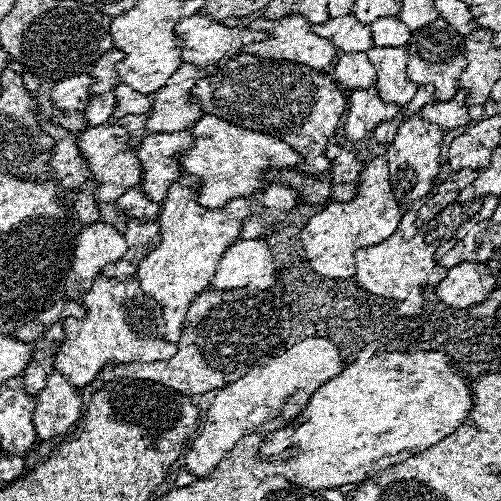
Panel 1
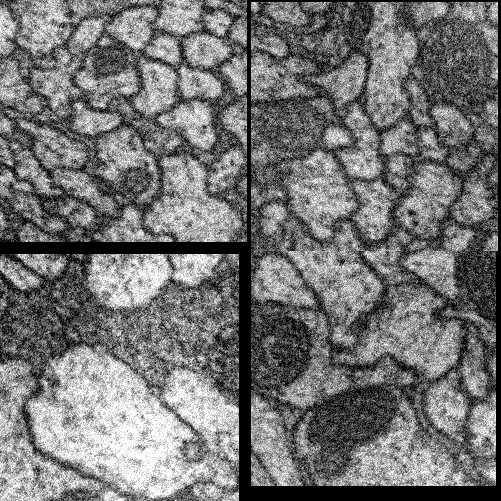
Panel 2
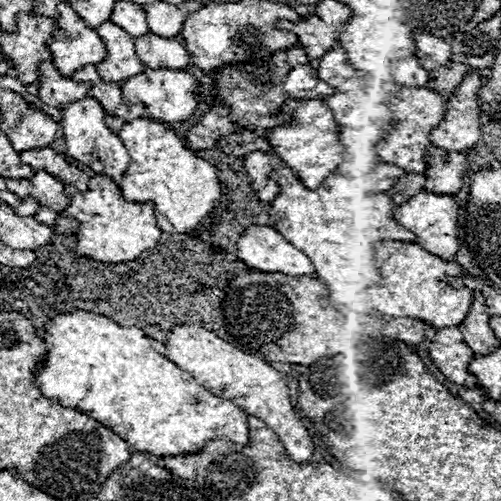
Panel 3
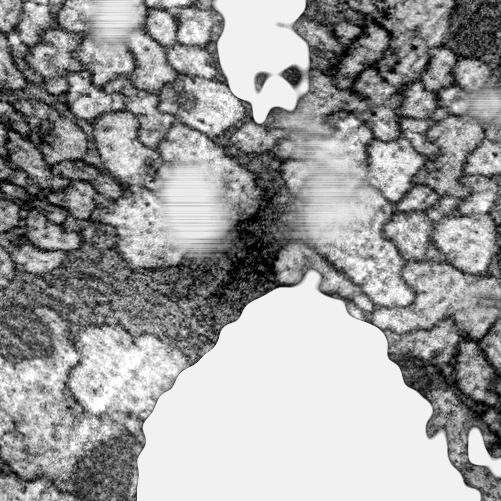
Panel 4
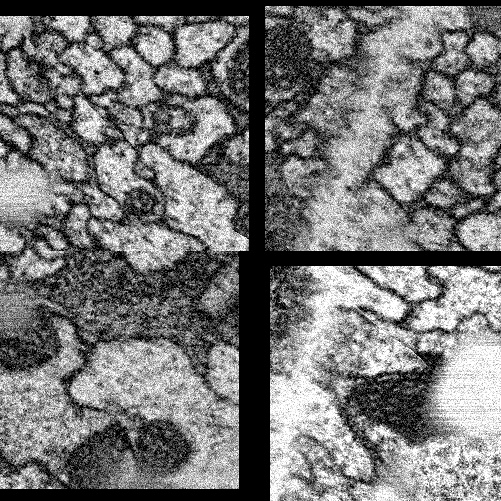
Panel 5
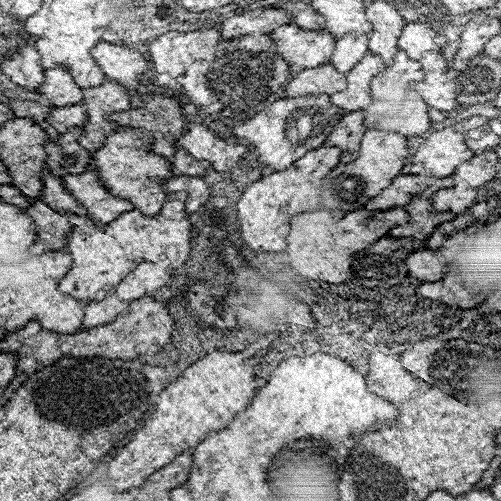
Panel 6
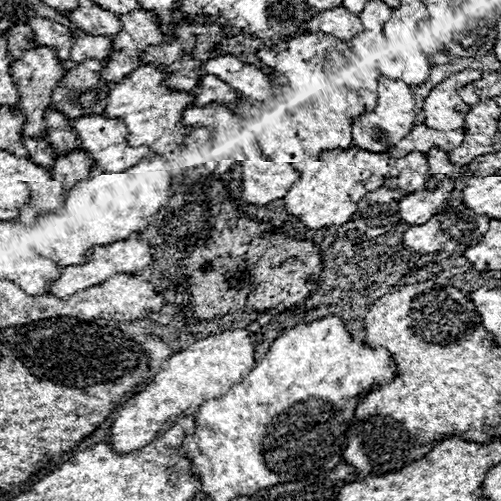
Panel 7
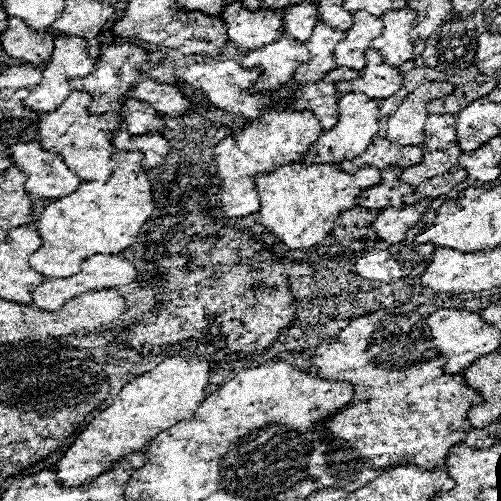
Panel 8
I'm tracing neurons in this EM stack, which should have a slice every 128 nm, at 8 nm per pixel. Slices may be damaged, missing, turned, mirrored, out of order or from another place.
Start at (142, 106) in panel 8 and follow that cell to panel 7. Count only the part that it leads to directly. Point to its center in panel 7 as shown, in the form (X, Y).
(211, 90)

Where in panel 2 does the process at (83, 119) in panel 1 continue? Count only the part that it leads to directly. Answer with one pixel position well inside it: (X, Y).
(460, 161)

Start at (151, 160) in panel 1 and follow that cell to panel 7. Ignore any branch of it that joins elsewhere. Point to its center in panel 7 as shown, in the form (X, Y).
(104, 140)

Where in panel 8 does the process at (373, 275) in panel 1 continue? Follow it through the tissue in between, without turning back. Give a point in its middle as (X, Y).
(300, 203)

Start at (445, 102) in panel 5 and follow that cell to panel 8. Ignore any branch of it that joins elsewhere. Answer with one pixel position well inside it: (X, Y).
(27, 77)

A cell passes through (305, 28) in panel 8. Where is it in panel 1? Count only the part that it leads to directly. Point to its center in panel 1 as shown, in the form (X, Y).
(391, 33)

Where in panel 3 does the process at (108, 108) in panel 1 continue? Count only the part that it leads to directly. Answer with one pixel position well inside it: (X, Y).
(407, 74)

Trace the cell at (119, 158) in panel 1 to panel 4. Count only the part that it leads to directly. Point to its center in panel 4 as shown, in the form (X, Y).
(457, 137)

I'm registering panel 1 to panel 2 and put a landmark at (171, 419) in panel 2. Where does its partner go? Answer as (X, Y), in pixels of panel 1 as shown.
(320, 394)

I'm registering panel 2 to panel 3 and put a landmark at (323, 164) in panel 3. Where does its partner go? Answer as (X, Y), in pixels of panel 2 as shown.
(344, 216)

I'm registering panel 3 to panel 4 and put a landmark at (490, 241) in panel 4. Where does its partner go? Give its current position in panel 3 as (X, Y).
(473, 219)

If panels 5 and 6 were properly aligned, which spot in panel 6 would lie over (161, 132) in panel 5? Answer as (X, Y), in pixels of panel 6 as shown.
(326, 135)

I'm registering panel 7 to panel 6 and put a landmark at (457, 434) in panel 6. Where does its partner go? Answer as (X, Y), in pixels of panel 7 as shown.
(473, 388)

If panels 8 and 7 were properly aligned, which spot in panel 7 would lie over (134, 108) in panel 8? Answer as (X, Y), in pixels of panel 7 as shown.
(191, 81)

